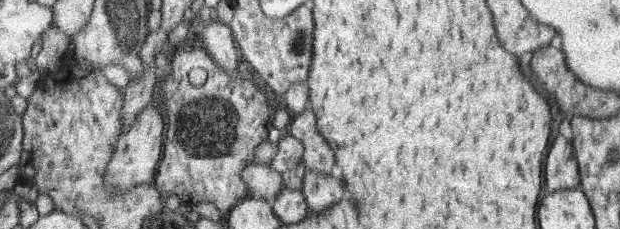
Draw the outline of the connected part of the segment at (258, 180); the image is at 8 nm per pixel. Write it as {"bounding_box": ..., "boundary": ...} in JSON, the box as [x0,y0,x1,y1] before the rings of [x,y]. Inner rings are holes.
{"bounding_box":[241,163,285,202],"boundary":[[[254,163],[242,171],[241,177],[255,199],[274,202],[285,186],[284,173],[273,171],[271,165]]]}

